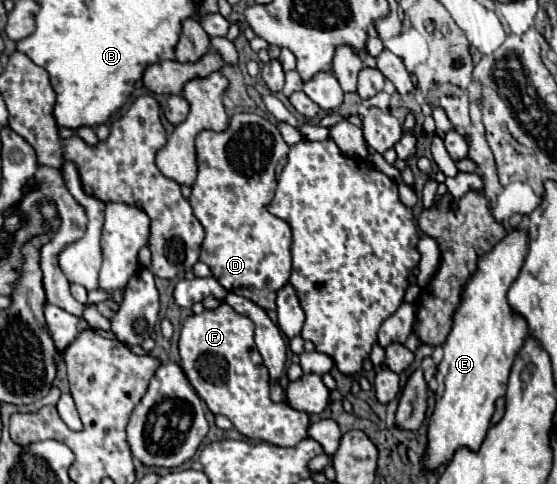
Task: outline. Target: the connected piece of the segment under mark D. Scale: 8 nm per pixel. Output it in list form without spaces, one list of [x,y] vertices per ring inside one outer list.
[[[237,113],[231,117],[231,123],[225,131],[217,133],[217,131],[201,131],[195,139],[195,147],[197,147],[197,163],[199,163],[199,175],[195,179],[195,183],[191,185],[191,197],[189,197],[189,203],[193,207],[193,215],[201,221],[201,225],[205,227],[205,241],[201,245],[201,261],[209,265],[213,277],[229,291],[229,293],[235,293],[235,295],[241,295],[241,297],[247,297],[251,299],[255,305],[263,307],[263,309],[275,309],[275,299],[277,299],[277,293],[287,285],[289,281],[289,273],[291,273],[291,229],[285,221],[277,219],[275,215],[271,215],[267,211],[267,203],[273,199],[273,193],[275,193],[275,187],[277,187],[277,175],[281,173],[281,169],[285,167],[287,163],[287,153],[289,153],[289,145],[283,141],[279,129],[275,125],[271,125],[267,119],[255,115],[255,113]]]

